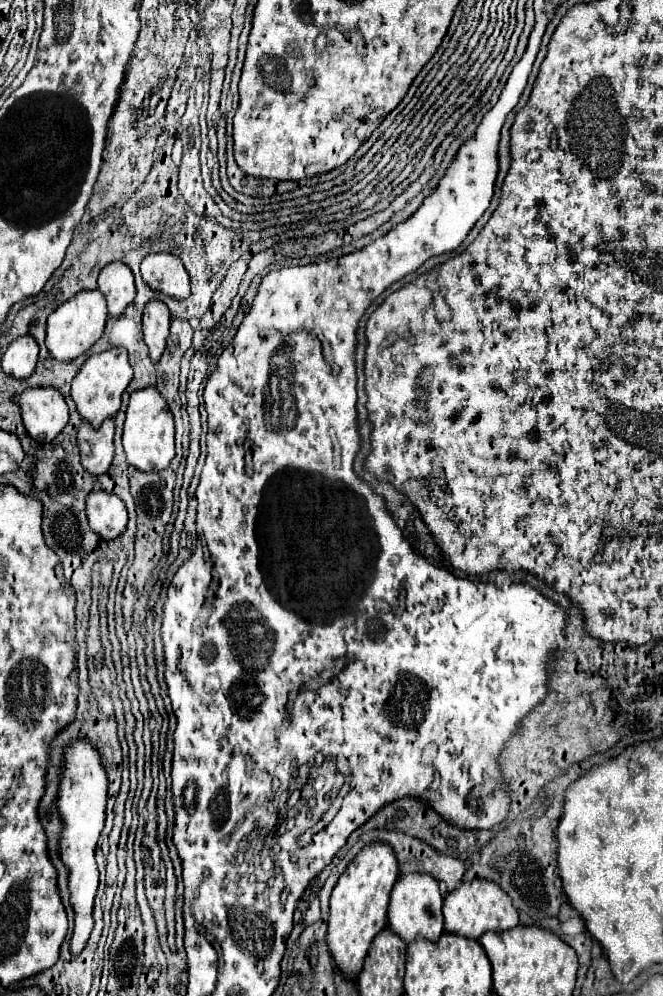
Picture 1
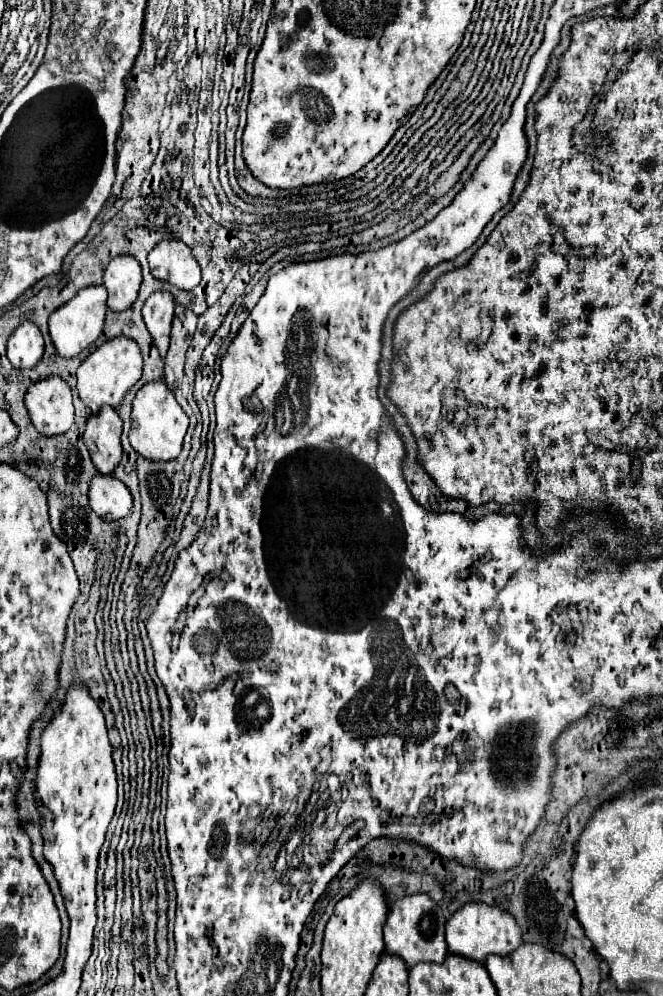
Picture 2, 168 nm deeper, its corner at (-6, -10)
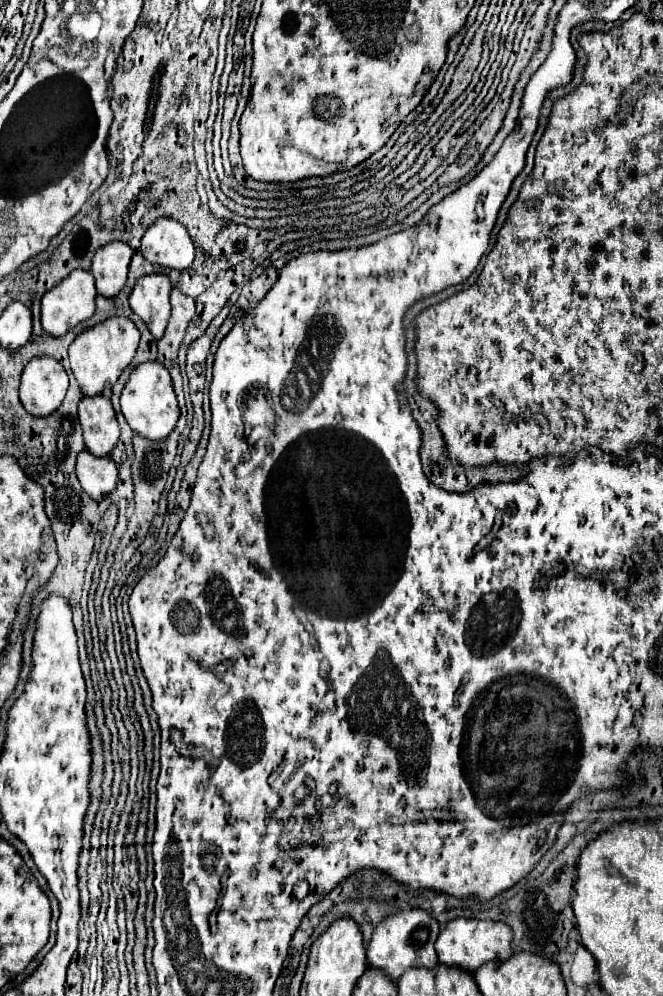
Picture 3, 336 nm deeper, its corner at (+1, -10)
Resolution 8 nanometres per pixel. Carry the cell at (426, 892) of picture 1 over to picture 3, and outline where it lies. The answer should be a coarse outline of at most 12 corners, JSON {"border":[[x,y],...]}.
{"border":[[424,910],[384,918],[370,968],[398,980],[438,964],[438,922]]}

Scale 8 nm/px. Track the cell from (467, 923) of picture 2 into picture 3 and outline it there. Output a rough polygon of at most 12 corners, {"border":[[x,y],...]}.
{"border":[[450,920],[436,940],[440,964],[476,972],[512,956],[510,926]]}

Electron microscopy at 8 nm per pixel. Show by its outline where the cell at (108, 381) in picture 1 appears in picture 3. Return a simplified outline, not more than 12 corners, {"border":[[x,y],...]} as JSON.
{"border":[[108,318],[70,344],[84,396],[106,394],[136,354],[130,318]]}

